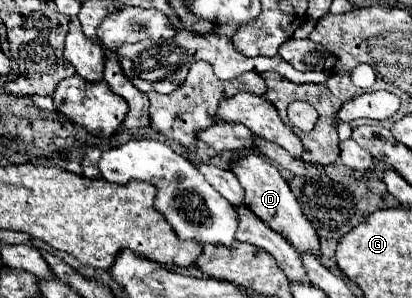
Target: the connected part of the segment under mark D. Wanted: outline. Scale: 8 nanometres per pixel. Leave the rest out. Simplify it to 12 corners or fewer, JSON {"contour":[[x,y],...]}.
{"contour":[[229,160],[245,206],[299,252],[319,238],[277,166]]}

